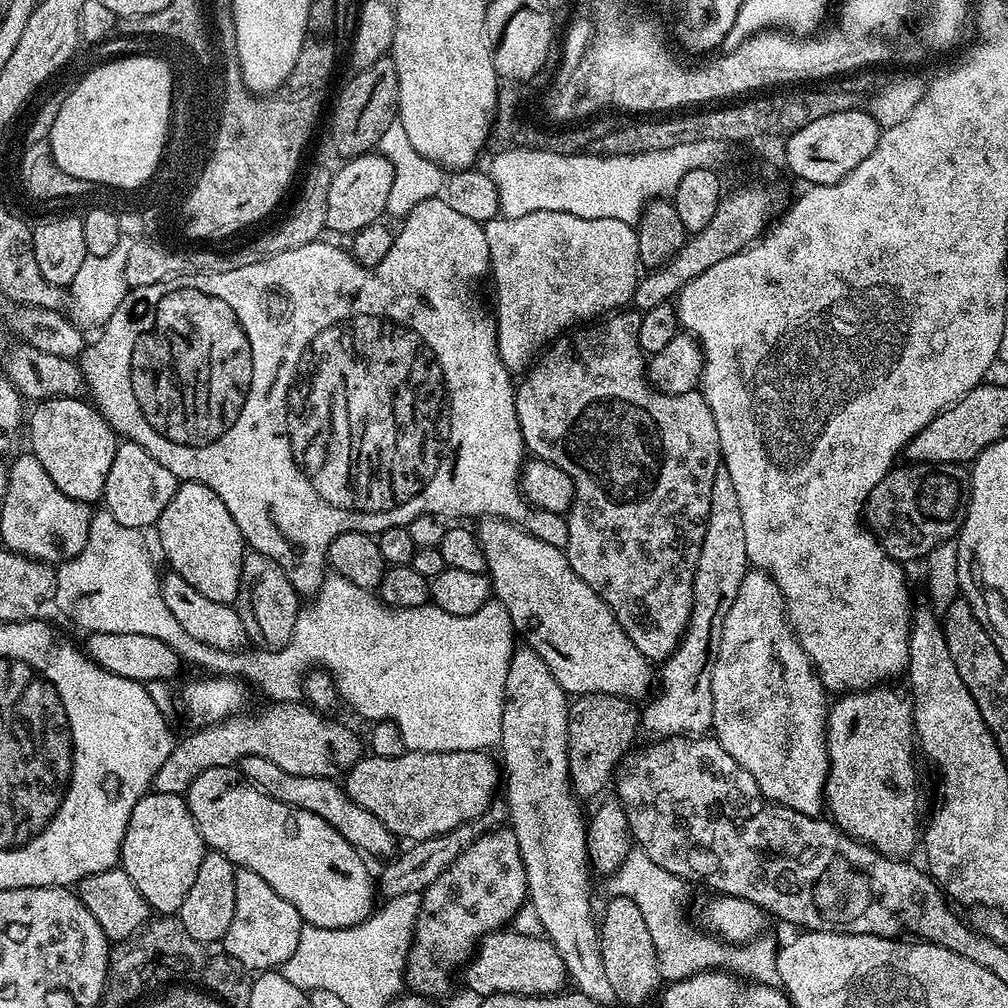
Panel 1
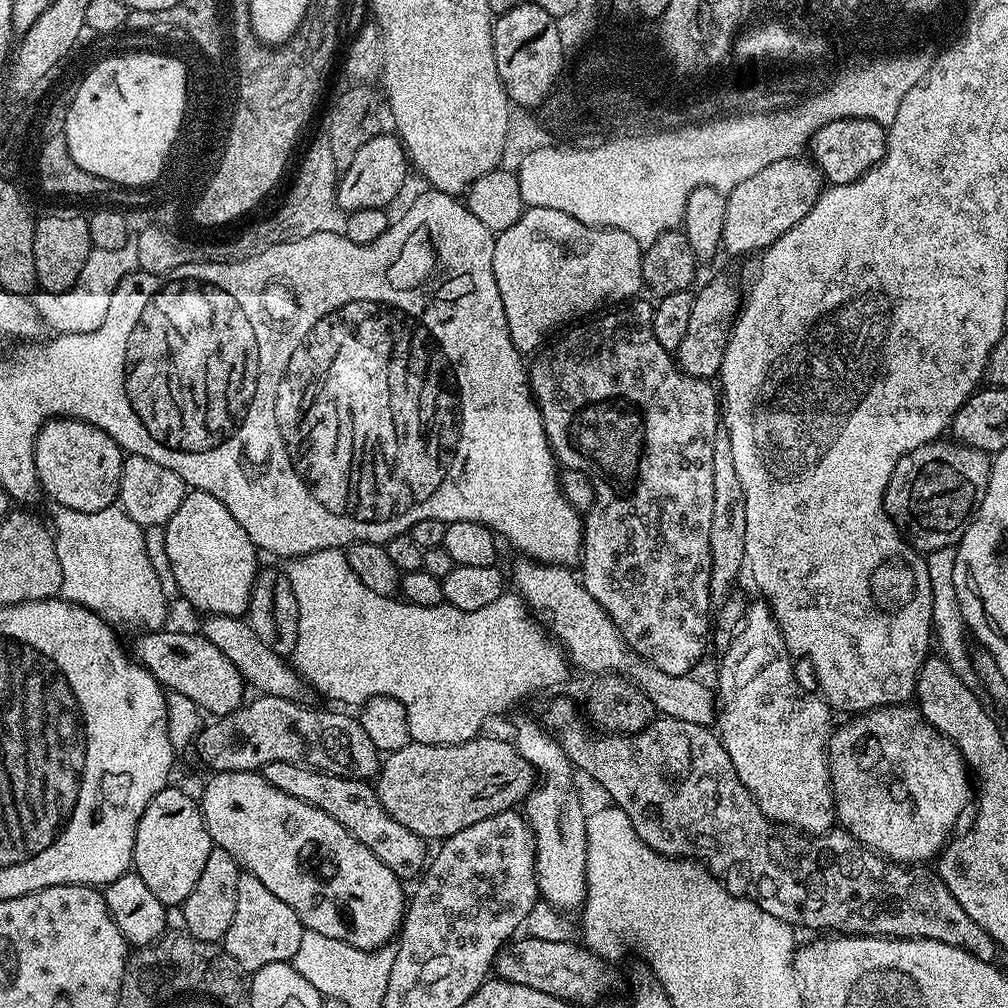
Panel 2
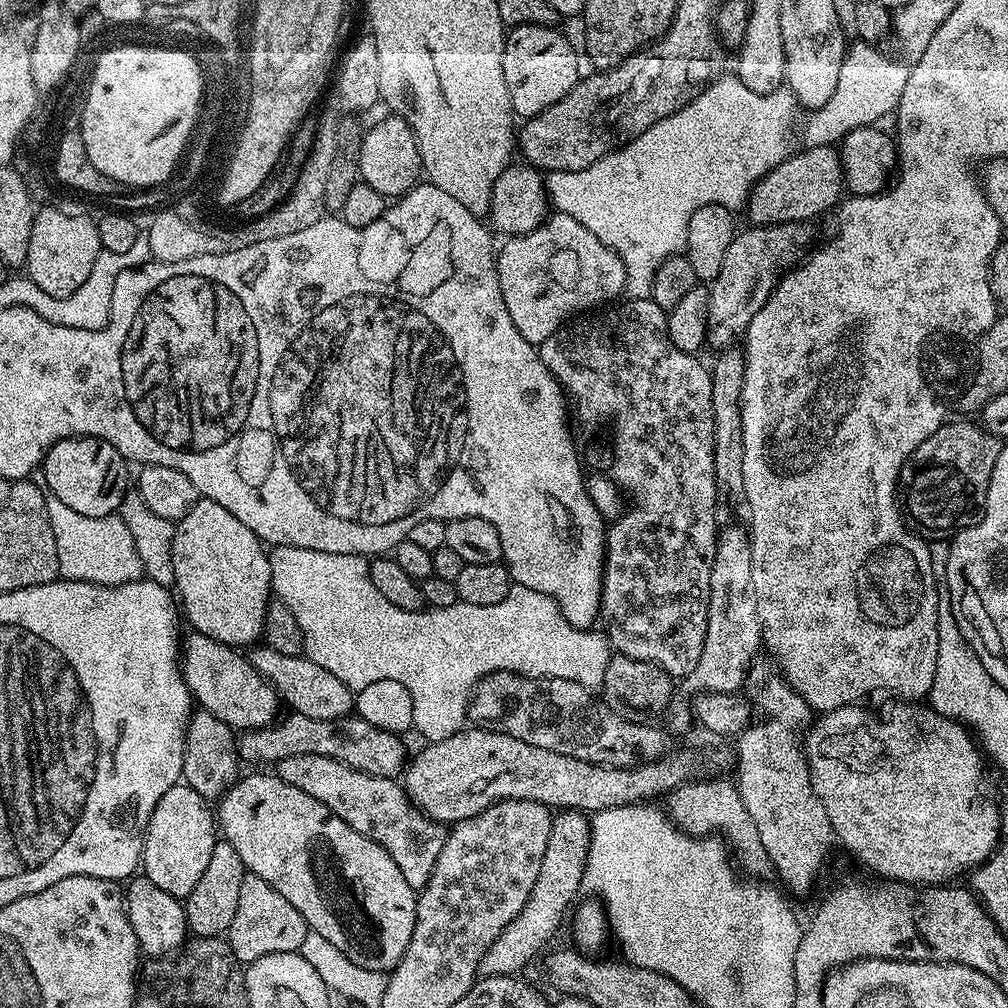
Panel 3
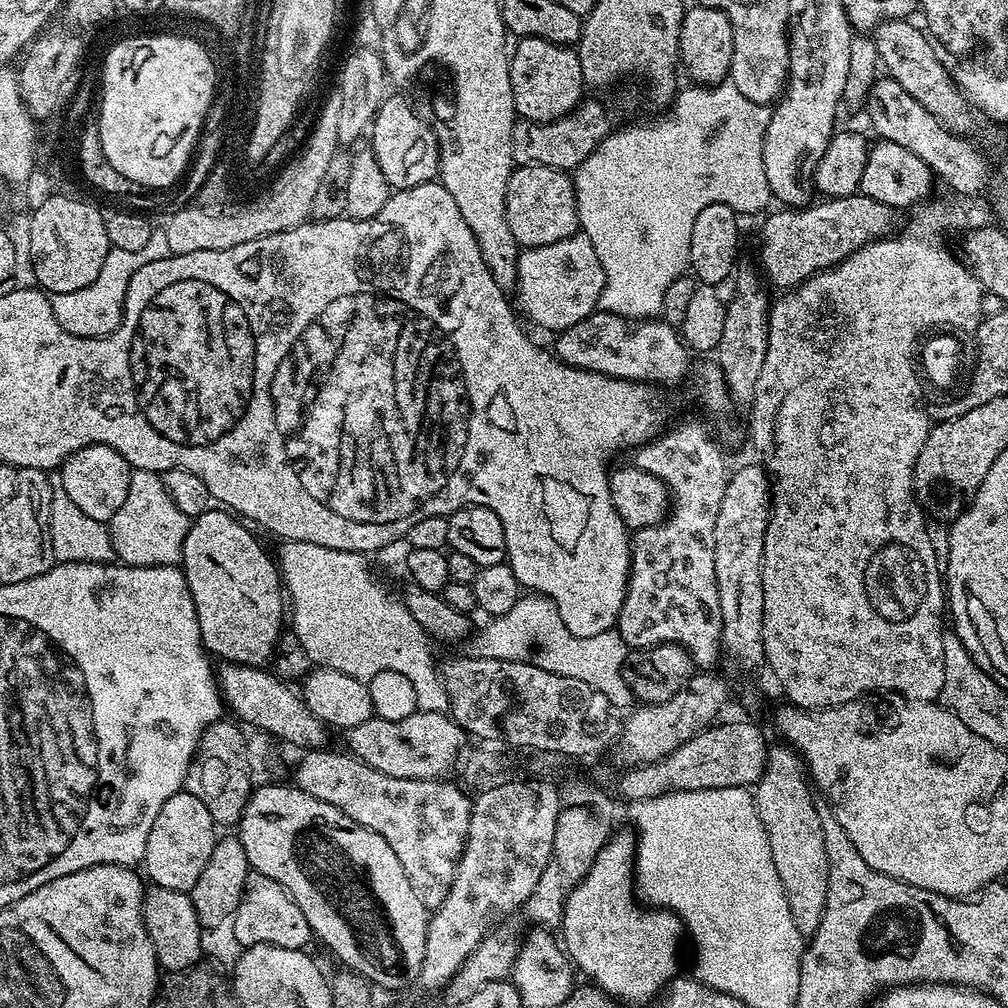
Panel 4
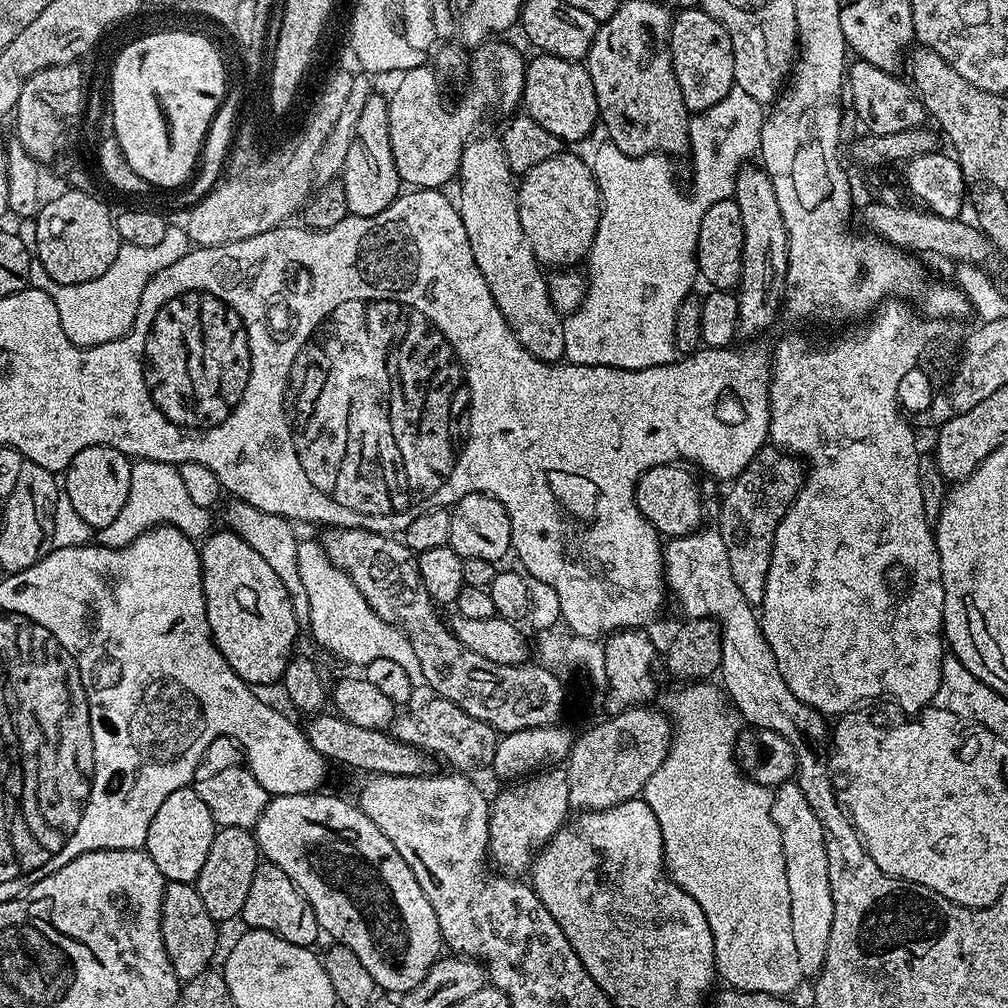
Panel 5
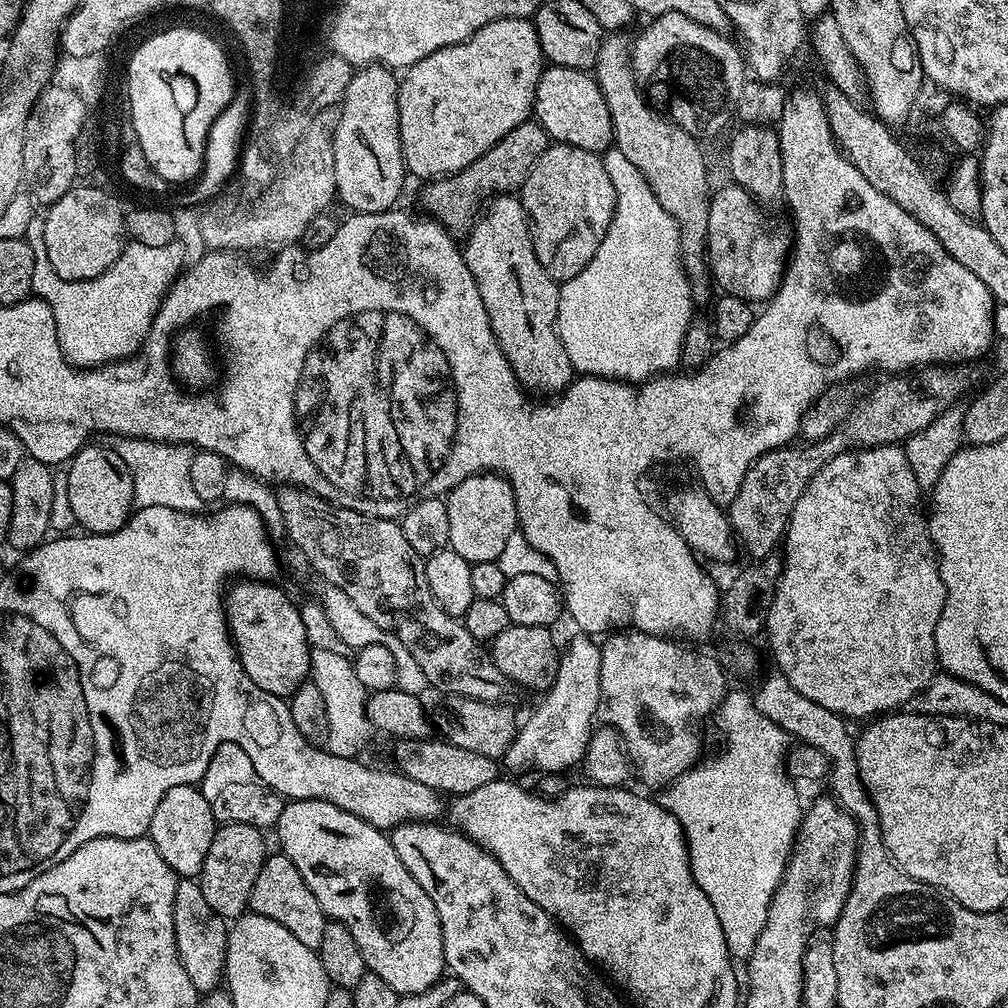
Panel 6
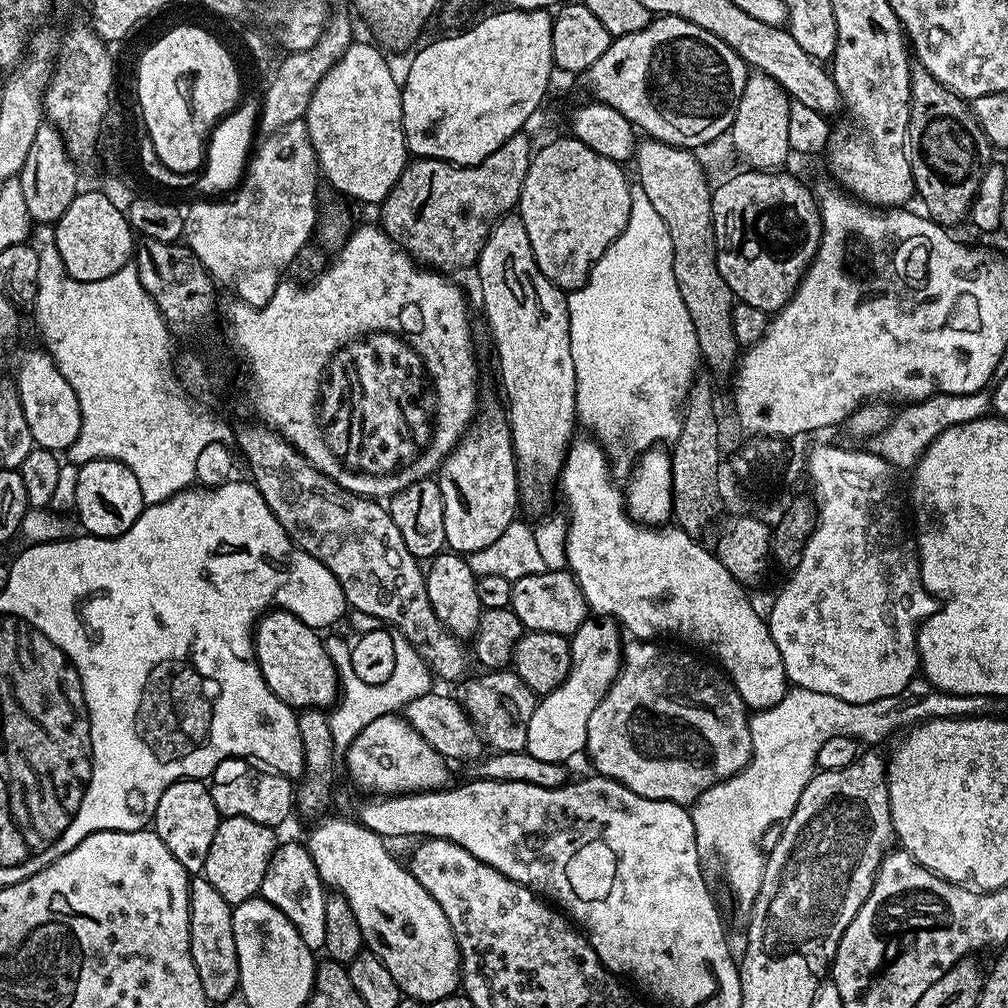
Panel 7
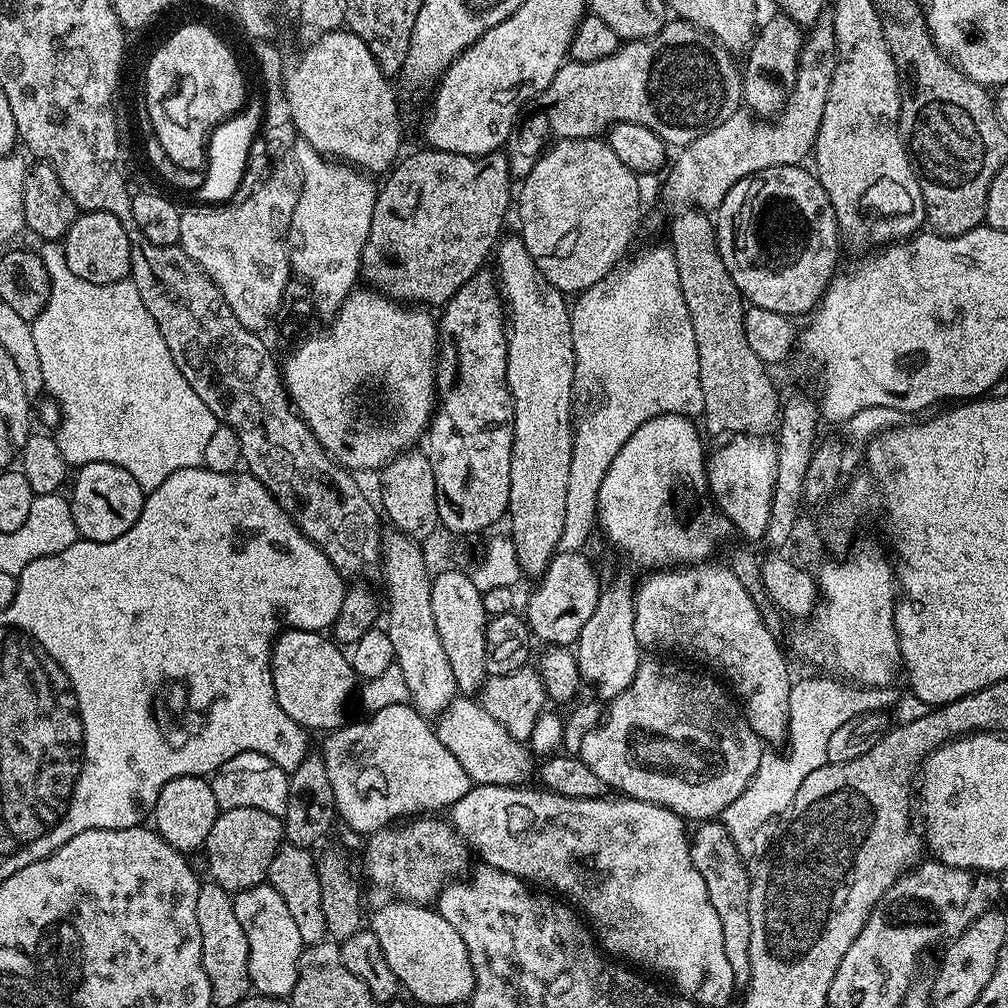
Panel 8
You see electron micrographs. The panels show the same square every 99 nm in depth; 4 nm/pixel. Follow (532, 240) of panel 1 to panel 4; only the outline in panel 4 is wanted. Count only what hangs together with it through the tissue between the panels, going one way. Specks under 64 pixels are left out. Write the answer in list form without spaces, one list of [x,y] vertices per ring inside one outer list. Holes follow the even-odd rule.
[[[577,234],[550,246],[523,249],[518,258],[514,294],[520,298],[521,313],[524,311],[538,327],[559,334],[597,311],[605,282],[602,262],[598,262],[590,238]]]

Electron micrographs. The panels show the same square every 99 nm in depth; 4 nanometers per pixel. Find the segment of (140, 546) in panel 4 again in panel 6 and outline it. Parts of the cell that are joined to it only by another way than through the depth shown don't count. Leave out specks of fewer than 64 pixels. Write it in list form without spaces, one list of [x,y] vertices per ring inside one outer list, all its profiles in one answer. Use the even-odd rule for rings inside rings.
[[[120,438],[114,444],[117,454],[132,471],[136,508],[170,506],[170,510],[199,513],[202,501],[190,483],[190,458],[193,449],[186,444],[163,444],[157,440],[129,440]]]

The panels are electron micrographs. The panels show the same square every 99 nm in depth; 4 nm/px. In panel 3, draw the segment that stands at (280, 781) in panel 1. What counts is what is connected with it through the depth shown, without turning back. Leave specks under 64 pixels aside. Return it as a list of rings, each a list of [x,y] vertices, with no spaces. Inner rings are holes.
[[[290,754],[290,758],[275,761],[274,774],[282,782],[290,782],[290,786],[298,786],[310,798],[318,798],[358,834],[381,844],[412,888],[421,890],[427,886],[442,852],[446,828],[413,804],[403,783],[390,776],[371,776],[323,754]]]

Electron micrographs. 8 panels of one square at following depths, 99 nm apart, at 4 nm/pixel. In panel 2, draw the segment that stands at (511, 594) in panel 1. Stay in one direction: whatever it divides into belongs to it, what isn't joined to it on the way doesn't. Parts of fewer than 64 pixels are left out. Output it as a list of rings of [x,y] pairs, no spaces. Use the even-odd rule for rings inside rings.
[[[520,558],[517,561],[517,564],[512,568],[512,576],[510,572],[511,583],[512,580],[516,583],[515,591],[523,596],[525,604],[538,617],[539,623],[555,637],[560,647],[564,649],[573,669],[581,668],[584,672],[592,672],[591,674],[615,674],[624,677],[638,690],[642,690],[642,694],[646,694],[646,698],[650,698],[653,709],[660,716],[669,716],[682,722],[694,722],[705,726],[711,725],[717,719],[717,693],[711,687],[708,689],[702,681],[695,680],[695,675],[671,676],[666,674],[666,670],[658,670],[658,666],[643,660],[624,641],[618,626],[614,626],[614,622],[606,614],[606,610],[602,610],[602,606],[598,606],[598,602],[594,602],[594,598],[590,598],[584,581],[575,571],[559,564],[540,564],[537,560],[527,558]]]

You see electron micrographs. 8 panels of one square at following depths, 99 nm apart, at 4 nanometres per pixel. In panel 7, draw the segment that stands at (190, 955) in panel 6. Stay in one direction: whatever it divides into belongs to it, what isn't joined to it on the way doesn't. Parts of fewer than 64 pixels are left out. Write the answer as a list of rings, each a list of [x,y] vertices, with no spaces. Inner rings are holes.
[[[196,874],[191,877],[190,887],[190,954],[194,958],[194,970],[198,970],[198,978],[202,982],[202,994],[206,994],[206,998],[213,1005],[220,1004],[223,1000],[228,1000],[233,995],[237,995],[240,987],[240,975],[238,974],[238,950],[234,946],[234,922],[232,921],[233,905],[226,902],[226,898],[222,898],[222,894],[218,894],[218,890],[214,890],[214,886],[210,886],[210,882],[204,879],[203,875]]]

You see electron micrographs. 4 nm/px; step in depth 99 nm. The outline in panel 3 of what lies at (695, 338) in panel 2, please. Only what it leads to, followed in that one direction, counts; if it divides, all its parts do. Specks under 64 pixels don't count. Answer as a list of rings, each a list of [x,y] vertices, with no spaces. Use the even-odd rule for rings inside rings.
[[[808,222],[758,224],[748,226],[745,232],[744,229],[737,231],[726,250],[726,259],[722,262],[722,270],[718,270],[718,278],[711,281],[708,288],[706,344],[709,349],[731,348],[747,333],[754,314],[758,314],[758,310],[766,306],[770,294],[776,289],[785,272],[791,272],[813,247],[812,227]]]

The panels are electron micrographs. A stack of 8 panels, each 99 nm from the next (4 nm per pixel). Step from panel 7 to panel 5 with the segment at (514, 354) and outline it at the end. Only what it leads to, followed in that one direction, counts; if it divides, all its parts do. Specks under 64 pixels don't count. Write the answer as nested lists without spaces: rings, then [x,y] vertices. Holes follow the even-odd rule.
[[[484,136],[481,140],[473,138],[465,144],[460,159],[459,184],[462,226],[466,226],[474,262],[478,262],[478,270],[482,270],[486,278],[486,286],[490,286],[490,294],[494,294],[502,318],[506,318],[518,342],[522,342],[534,358],[559,361],[564,356],[564,320],[550,302],[545,273],[540,273],[542,265],[536,260],[534,250],[530,250],[530,242],[526,242],[518,218],[514,174],[508,168],[504,145],[497,137],[496,140],[492,136]]]

